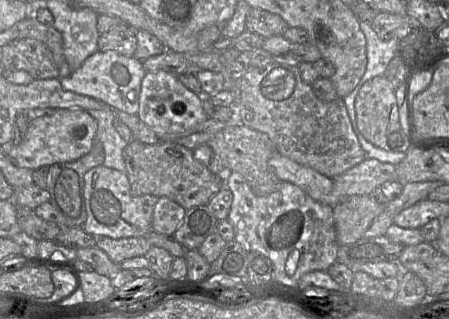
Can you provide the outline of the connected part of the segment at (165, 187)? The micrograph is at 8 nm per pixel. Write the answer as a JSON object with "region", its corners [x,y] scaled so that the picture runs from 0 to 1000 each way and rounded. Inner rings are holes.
{"region":[[[292,439],[274,470],[281,514],[278,542],[296,614],[343,611],[374,618],[412,655],[463,639],[468,624],[497,586],[497,549],[470,539],[441,505],[430,470],[392,445],[325,451]]]}

